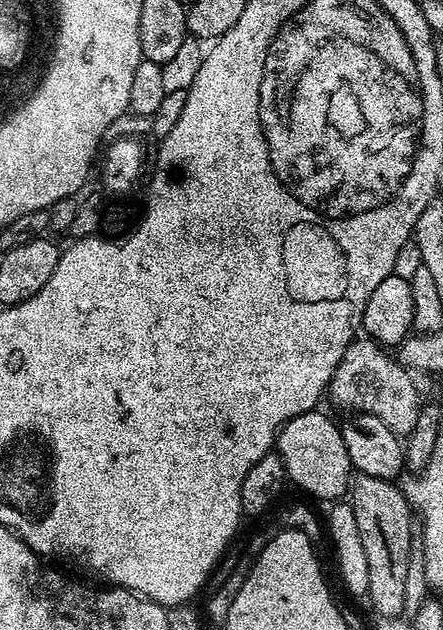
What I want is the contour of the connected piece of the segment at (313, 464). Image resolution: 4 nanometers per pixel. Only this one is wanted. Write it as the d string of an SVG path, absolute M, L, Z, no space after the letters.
M322 410L306 411L297 417L293 417L279 430L277 436L277 453L287 470L287 478L293 484L296 483L307 495L315 499L327 499L326 501L339 501L348 494L353 482L353 468L349 461L349 453L345 449L343 432L338 422L334 423L327 415L322 415Z

